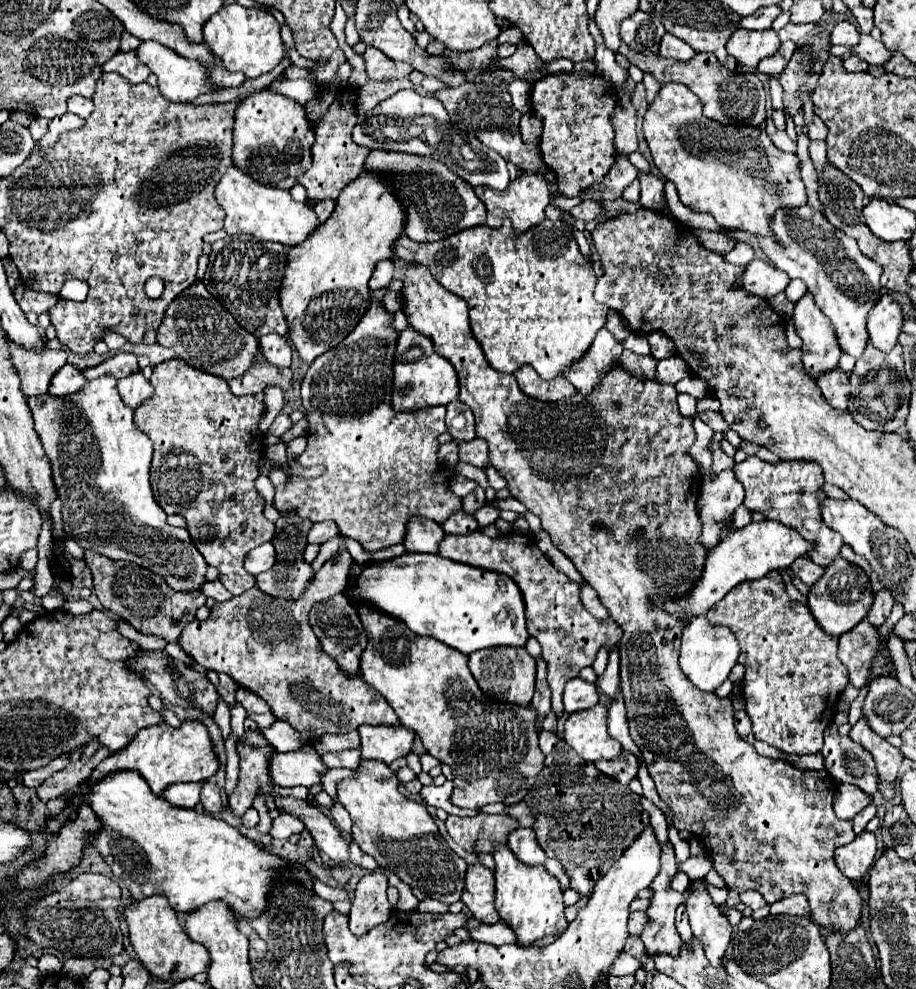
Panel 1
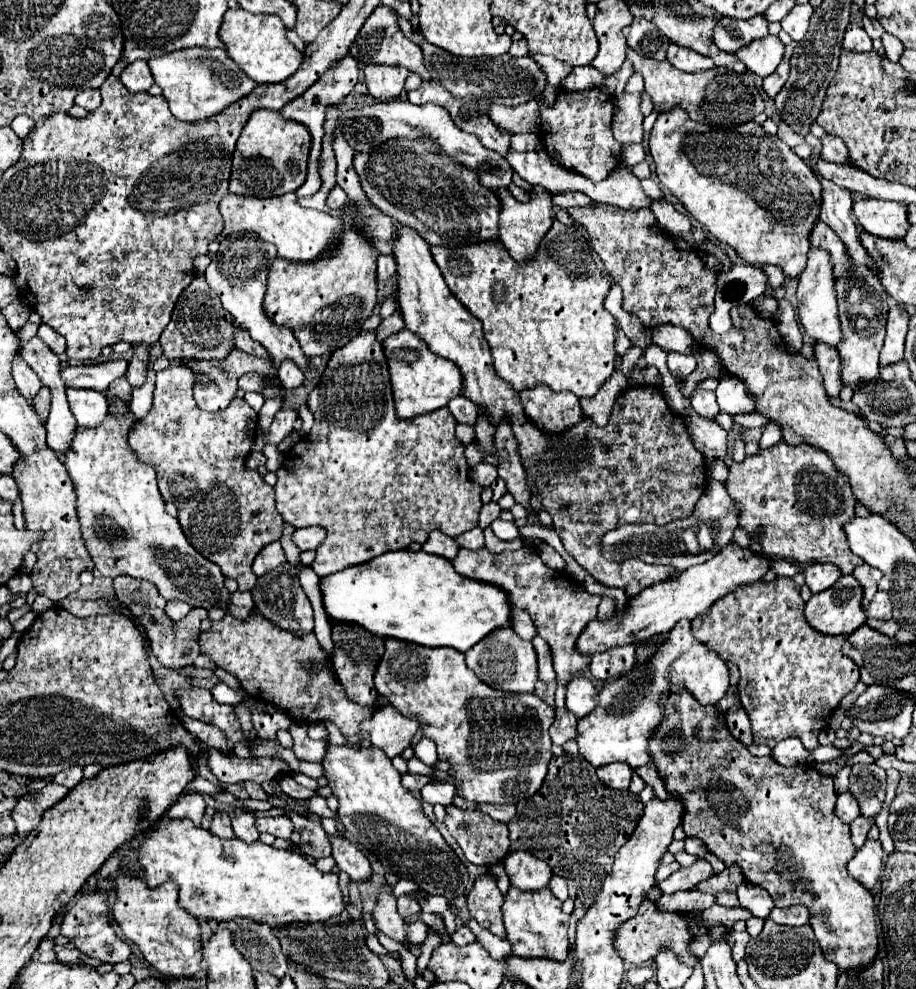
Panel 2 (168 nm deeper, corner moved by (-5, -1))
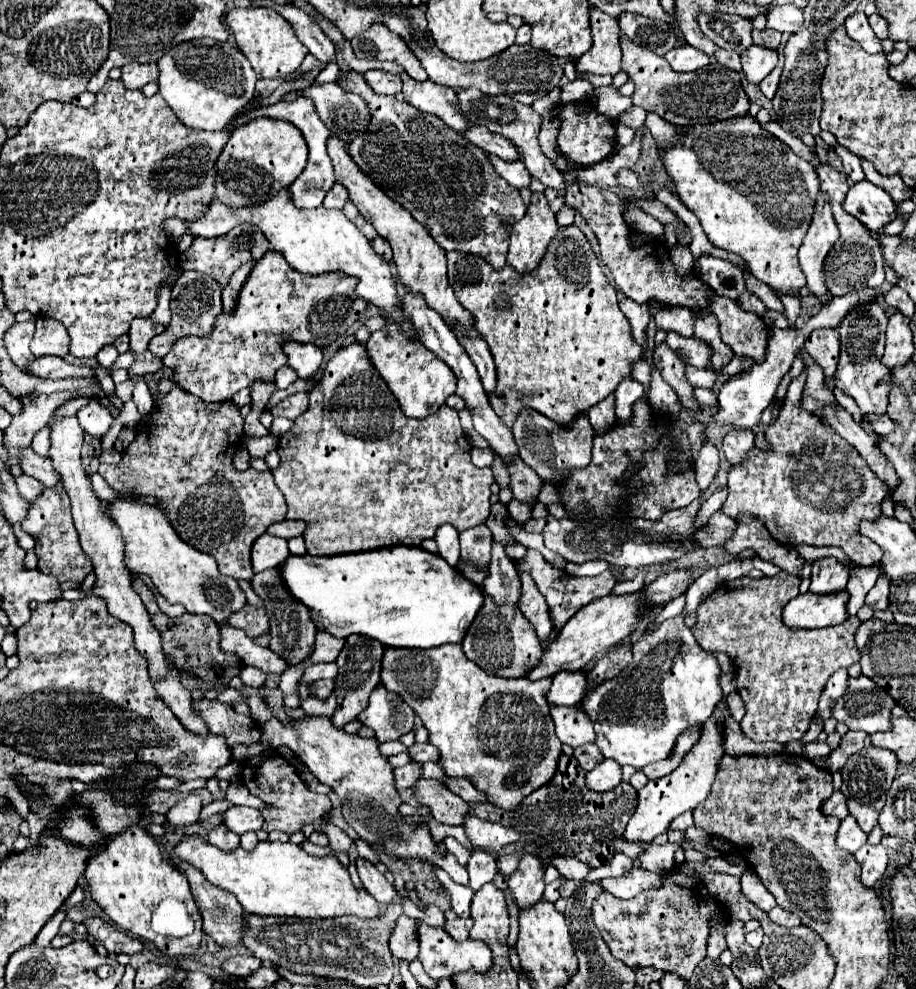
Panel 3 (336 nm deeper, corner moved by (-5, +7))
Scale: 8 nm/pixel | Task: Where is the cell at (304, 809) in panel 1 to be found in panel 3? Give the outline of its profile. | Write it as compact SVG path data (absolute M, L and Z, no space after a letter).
M357 858L357 872L365 886L365 890L379 902L379 904L399 904L399 896L395 892L395 886L387 882L387 878L365 858Z

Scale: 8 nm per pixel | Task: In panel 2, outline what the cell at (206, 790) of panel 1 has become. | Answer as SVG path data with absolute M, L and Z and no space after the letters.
M217 812L211 826L209 826L209 832L213 836L219 836L219 838L225 838L225 840L231 840L235 838L233 834L233 828L231 828L231 818L225 814L225 812Z

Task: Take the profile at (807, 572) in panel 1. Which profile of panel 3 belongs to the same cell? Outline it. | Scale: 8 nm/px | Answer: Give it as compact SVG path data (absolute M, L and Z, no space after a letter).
M819 558L813 562L811 574L811 592L815 594L829 594L843 590L849 578L849 570L837 558Z

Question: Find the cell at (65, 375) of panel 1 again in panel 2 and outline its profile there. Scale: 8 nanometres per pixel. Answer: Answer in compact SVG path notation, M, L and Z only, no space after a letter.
M69 388L67 400L79 426L83 428L95 428L97 424L103 424L103 420L107 418L107 398L103 392Z

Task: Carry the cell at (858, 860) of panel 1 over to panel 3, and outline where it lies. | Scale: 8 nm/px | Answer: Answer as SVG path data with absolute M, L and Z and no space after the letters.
M865 844L853 856L861 866L861 882L867 888L871 888L887 870L887 848L883 844Z

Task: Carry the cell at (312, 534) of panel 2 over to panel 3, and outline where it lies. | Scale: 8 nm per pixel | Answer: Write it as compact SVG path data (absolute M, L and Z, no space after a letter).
M283 520L283 522L267 528L267 532L273 534L273 536L289 540L289 538L295 538L295 536L303 536L305 528L307 528L307 524L303 520Z

